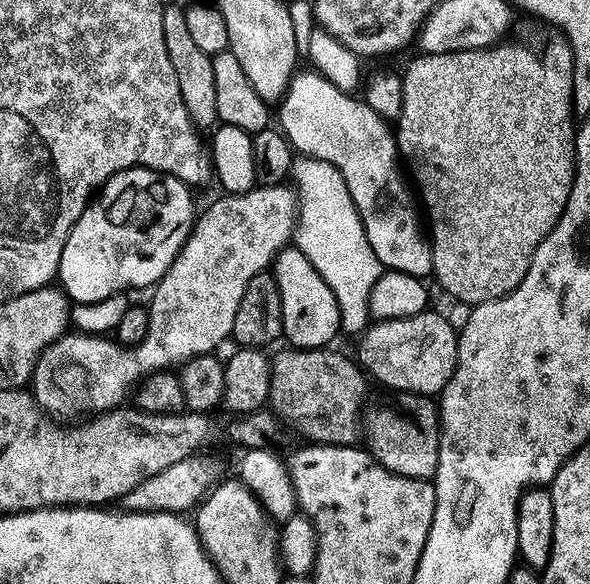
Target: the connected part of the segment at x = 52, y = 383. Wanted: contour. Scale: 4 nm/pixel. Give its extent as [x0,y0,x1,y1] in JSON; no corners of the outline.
[30,183,298,421]

